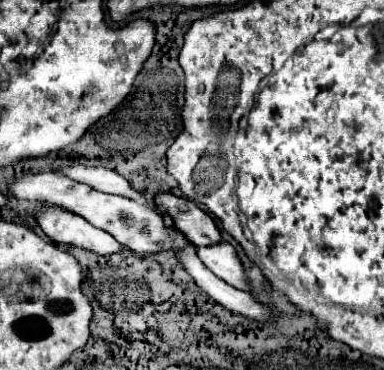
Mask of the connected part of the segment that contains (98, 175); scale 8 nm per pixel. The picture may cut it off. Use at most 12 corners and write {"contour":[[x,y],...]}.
{"contour":[[60,166],[58,172],[94,190],[144,204],[120,174],[108,168]]}

